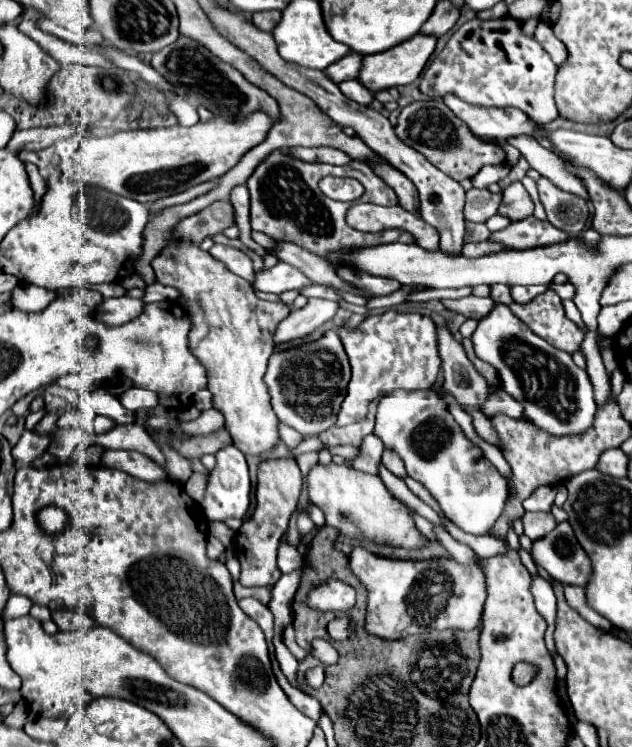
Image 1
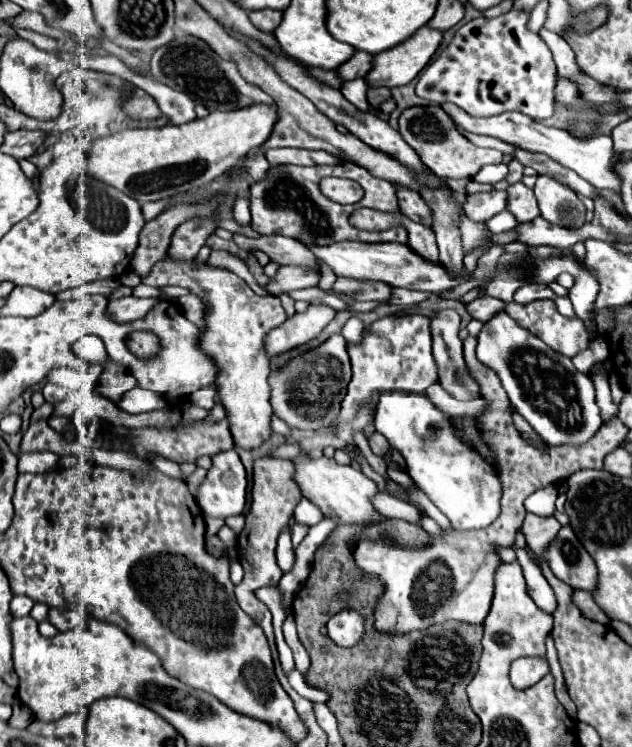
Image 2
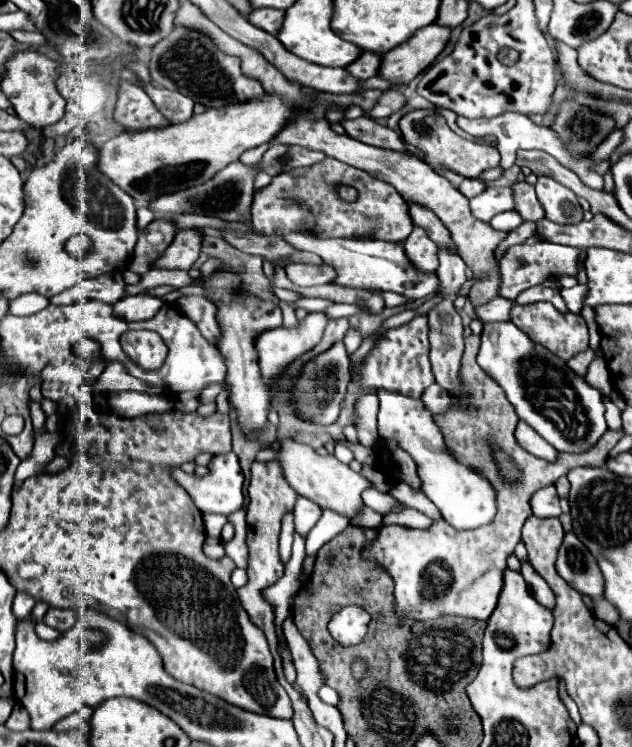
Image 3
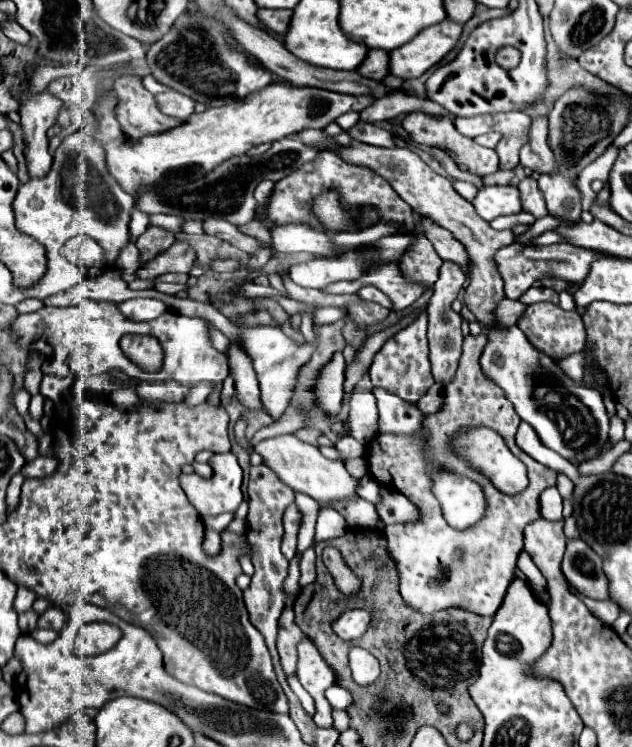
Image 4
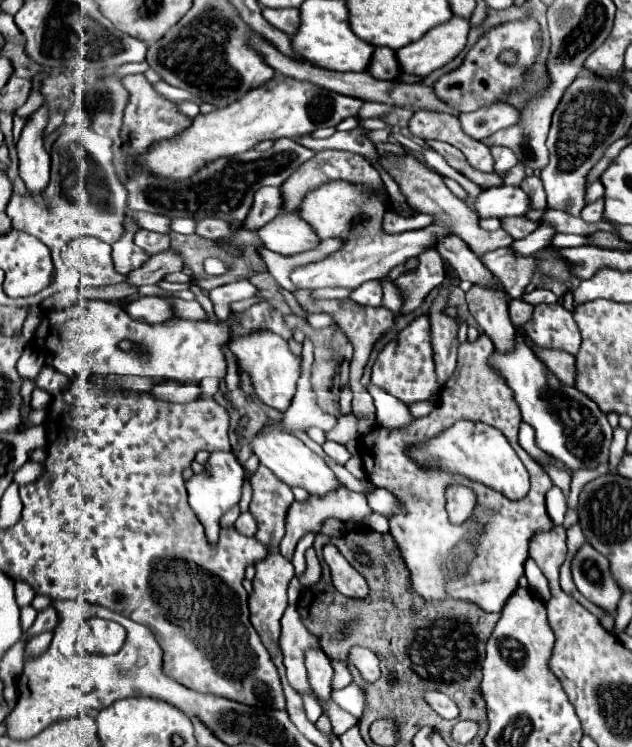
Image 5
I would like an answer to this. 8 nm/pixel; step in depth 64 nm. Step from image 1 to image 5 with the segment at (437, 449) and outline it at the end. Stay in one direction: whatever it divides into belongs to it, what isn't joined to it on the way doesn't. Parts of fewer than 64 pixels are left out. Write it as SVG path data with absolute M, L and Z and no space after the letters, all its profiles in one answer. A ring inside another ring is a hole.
M368 384L366 390L370 392L370 396L374 398L374 406L376 406L376 416L378 416L378 424L386 426L386 428L398 428L404 424L410 424L414 418L410 416L408 408L404 402L396 400L394 396L390 396L388 392L384 392L382 388L376 388L374 384ZM452 486L446 492L446 500L446 510L450 520L454 520L454 524L462 524L464 520L468 520L468 516L472 516L472 508L476 500L470 488Z

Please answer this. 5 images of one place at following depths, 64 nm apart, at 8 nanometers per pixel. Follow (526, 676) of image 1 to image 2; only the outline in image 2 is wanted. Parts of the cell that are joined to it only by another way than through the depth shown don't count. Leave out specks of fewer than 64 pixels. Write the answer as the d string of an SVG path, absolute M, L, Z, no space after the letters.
M518 658L512 662L510 680L516 688L530 688L550 672L546 658Z

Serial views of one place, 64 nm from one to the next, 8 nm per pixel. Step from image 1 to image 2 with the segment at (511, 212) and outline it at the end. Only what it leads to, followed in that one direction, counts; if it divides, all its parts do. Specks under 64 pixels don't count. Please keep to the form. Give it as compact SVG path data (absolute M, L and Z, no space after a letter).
M522 182L512 184L508 188L508 210L518 218L518 222L528 222L540 216L534 190L524 186Z

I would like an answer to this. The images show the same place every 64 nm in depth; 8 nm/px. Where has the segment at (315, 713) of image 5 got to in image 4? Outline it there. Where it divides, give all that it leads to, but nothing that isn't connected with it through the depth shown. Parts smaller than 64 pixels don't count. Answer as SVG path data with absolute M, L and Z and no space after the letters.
M287 676L287 681L292 691L299 698L302 707L310 716L315 713L315 704L311 695L302 687L296 676Z

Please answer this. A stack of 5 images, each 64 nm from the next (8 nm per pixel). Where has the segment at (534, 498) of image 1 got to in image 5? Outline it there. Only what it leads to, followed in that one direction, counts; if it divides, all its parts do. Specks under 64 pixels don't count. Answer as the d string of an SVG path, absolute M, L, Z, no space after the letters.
M552 486L546 494L546 508L548 508L548 514L552 518L554 524L562 524L564 516L566 516L566 496L562 494L562 490L558 486Z

